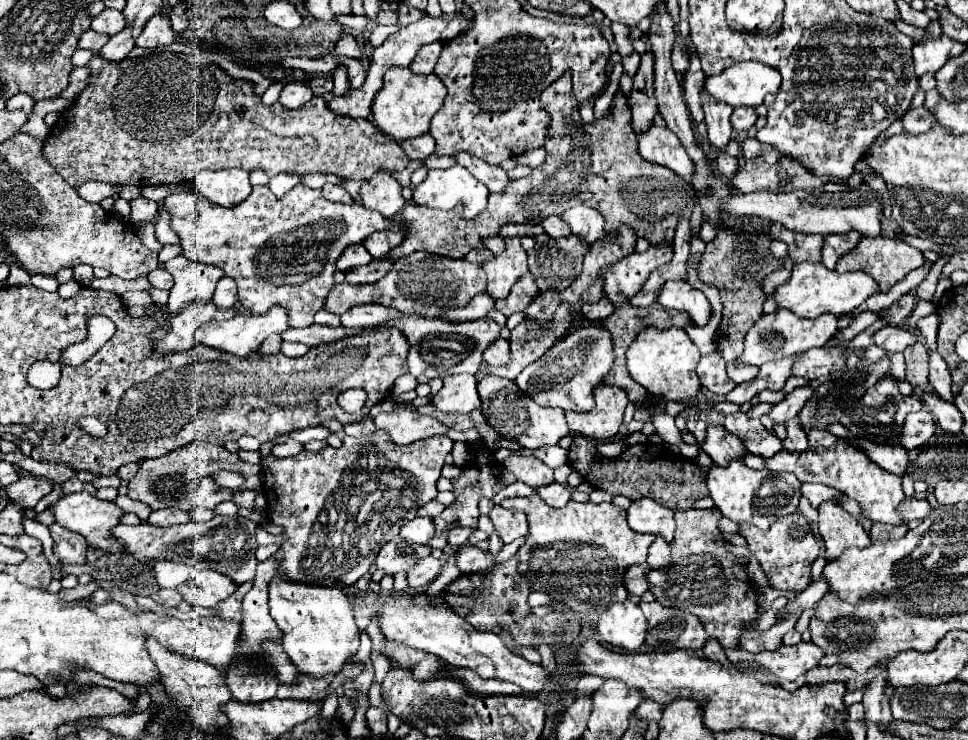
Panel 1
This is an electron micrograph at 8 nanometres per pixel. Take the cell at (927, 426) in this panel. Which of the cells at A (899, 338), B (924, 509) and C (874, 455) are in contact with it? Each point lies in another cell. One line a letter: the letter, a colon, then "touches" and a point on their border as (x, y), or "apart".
A: apart
B: apart
C: touches (903, 447)

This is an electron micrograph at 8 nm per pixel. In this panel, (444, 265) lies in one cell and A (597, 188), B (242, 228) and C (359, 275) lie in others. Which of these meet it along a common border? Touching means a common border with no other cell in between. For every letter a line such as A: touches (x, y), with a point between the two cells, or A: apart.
A: touches (436, 254)
B: touches (327, 296)
C: touches (370, 283)

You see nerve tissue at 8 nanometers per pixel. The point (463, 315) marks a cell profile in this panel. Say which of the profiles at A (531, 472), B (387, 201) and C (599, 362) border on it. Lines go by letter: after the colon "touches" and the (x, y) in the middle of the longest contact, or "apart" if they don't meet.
A: apart
B: apart
C: apart

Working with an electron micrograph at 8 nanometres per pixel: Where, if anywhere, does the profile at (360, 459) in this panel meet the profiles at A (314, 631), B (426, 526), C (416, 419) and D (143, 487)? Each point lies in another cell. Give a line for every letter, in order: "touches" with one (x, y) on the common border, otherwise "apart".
A: touches (294, 581)
B: touches (404, 524)
C: touches (410, 442)
D: touches (263, 475)

